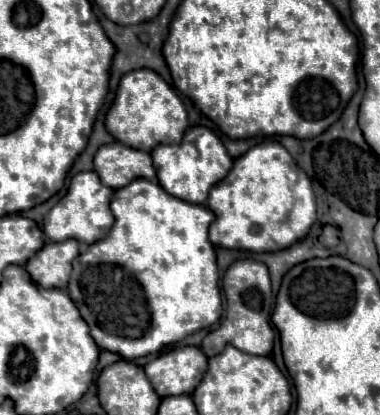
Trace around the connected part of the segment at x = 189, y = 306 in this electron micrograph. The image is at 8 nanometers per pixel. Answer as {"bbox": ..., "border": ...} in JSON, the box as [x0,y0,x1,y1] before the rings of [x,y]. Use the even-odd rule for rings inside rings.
{"bbox":[67,178,223,360],"border":[[[137,178],[129,186],[115,190],[111,210],[115,216],[113,228],[103,240],[89,244],[87,250],[73,260],[73,272],[67,286],[67,292],[79,308],[83,320],[89,324],[91,338],[97,346],[115,352],[125,360],[133,360],[155,354],[165,346],[215,324],[221,318],[223,302],[217,258],[213,244],[207,238],[213,212],[207,206],[173,198],[157,182],[147,178]]]}

